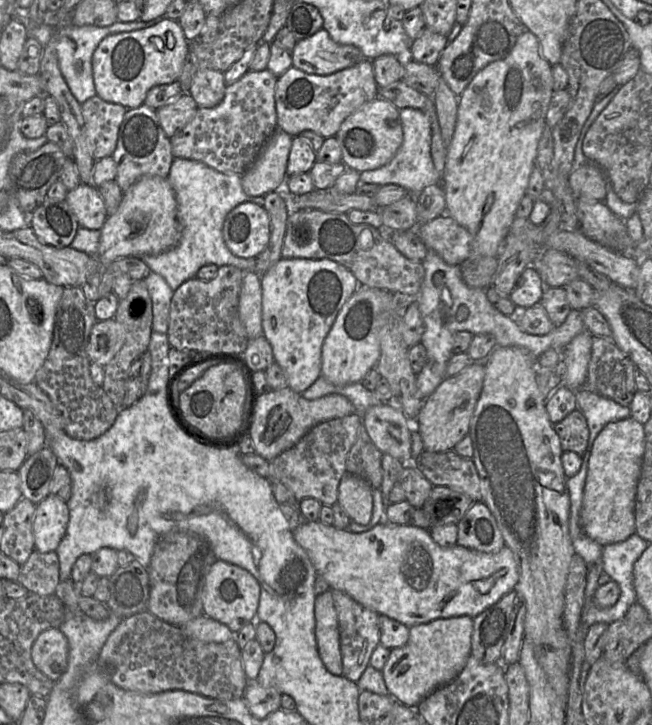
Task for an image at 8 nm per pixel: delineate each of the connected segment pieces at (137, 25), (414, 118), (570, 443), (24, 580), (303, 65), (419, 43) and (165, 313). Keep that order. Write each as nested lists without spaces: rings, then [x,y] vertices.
[[[163,18],[153,21],[143,22],[141,20],[135,22],[117,21],[108,27],[97,26],[75,26],[68,24],[55,28],[55,52],[57,54],[58,64],[63,78],[65,79],[71,93],[80,104],[96,95],[96,89],[93,79],[92,57],[99,43],[107,36],[133,32],[156,25]]]
[[[415,108],[400,109],[400,119],[403,128],[400,148],[386,165],[360,172],[360,183],[380,186],[396,184],[403,187],[408,195],[417,198],[427,186],[442,184],[442,176],[436,171],[431,157],[431,122],[423,111]]]
[[[575,409],[562,421],[553,425],[563,452],[575,452],[583,456],[588,446],[589,428],[583,413]]]
[[[34,550],[21,566],[17,582],[30,593],[48,596],[56,593],[60,583],[60,565],[56,551],[41,553]]]
[[[324,28],[298,41],[291,55],[293,67],[314,75],[330,75],[366,59],[358,47],[336,43]]]
[[[425,27],[410,43],[408,57],[416,62],[436,66],[441,52],[448,45],[448,39]]]
[[[150,272],[144,278],[144,282],[152,300],[152,329],[155,332],[166,334],[169,327],[170,306],[174,291],[165,278],[155,272]]]

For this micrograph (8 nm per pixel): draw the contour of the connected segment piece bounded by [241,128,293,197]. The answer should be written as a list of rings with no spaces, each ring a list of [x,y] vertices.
[[[277,128],[255,162],[242,174],[242,188],[248,196],[265,196],[282,189],[287,180],[287,164],[293,136]]]

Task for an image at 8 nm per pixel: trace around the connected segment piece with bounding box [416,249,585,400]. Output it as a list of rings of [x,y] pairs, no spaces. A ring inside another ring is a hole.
[[[429,249],[422,264],[425,277],[416,297],[424,323],[421,343],[427,352],[426,364],[416,375],[416,387],[422,400],[428,398],[447,377],[446,367],[453,355],[454,335],[457,332],[490,334],[495,338],[497,346],[525,348],[537,360],[548,349],[563,351],[575,336],[585,331],[582,312],[572,309],[563,324],[554,327],[547,335],[528,334],[518,326],[516,318],[504,315],[489,302],[485,289],[469,287],[462,278],[459,266],[447,264],[437,253]],[[461,306],[467,307],[469,314],[465,321],[459,322],[456,314]]]

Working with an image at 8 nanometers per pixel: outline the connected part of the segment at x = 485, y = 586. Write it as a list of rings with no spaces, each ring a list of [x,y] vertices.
[[[305,520],[293,530],[293,537],[306,551],[317,575],[329,584],[330,590],[342,591],[364,607],[407,627],[459,616],[475,618],[513,591],[519,580],[517,561],[507,546],[496,553],[457,544],[443,548],[432,539],[429,530],[411,524],[394,525],[382,521],[369,531],[352,533],[320,521]]]

